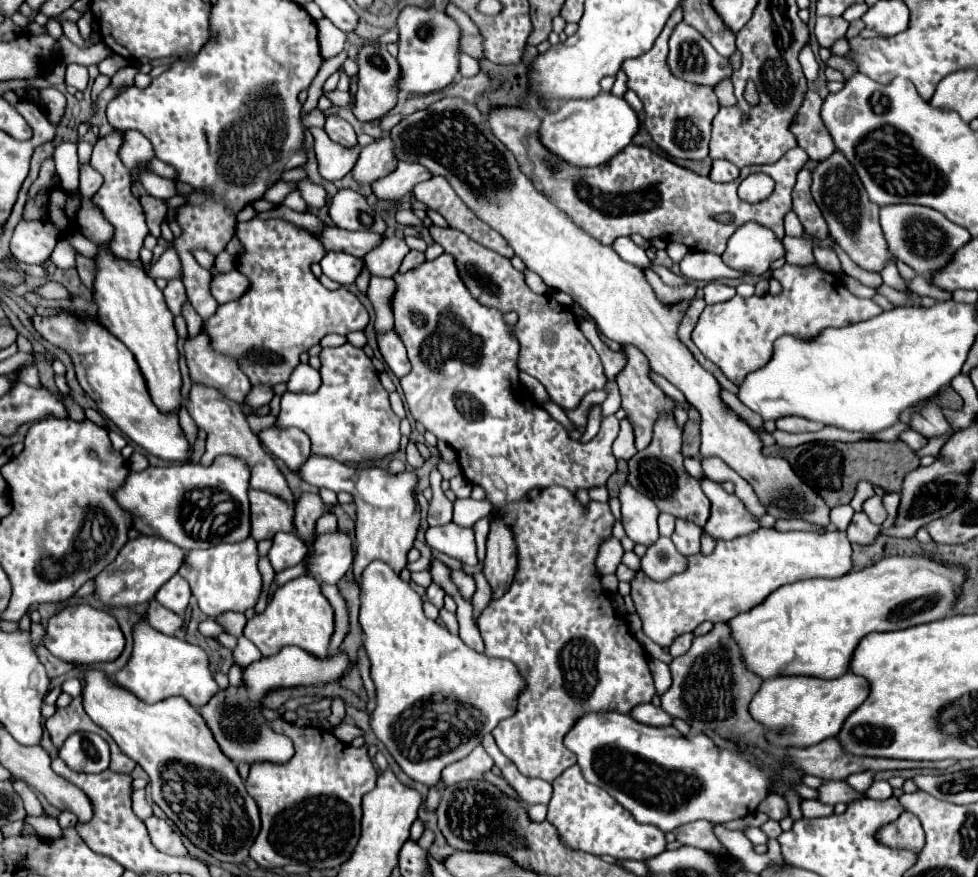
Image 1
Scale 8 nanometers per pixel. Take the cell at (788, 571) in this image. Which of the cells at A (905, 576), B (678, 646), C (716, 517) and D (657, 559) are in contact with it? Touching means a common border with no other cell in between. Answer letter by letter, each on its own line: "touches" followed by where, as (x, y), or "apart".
A: touches (788, 584)
B: touches (680, 636)
C: touches (737, 536)
D: touches (666, 578)

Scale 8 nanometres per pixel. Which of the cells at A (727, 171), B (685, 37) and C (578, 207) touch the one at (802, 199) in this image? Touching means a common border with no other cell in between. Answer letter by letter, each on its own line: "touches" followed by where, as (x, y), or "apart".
A: apart
B: apart
C: touches (793, 188)

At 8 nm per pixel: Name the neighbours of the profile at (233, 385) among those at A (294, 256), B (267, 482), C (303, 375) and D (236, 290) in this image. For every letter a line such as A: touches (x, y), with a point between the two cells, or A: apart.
A: touches (227, 355)
B: touches (217, 391)
C: apart
D: apart

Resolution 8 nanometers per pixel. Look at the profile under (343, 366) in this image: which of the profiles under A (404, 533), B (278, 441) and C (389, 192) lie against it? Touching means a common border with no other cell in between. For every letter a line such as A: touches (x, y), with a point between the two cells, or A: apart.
A: touches (333, 458)
B: touches (301, 430)
C: apart

